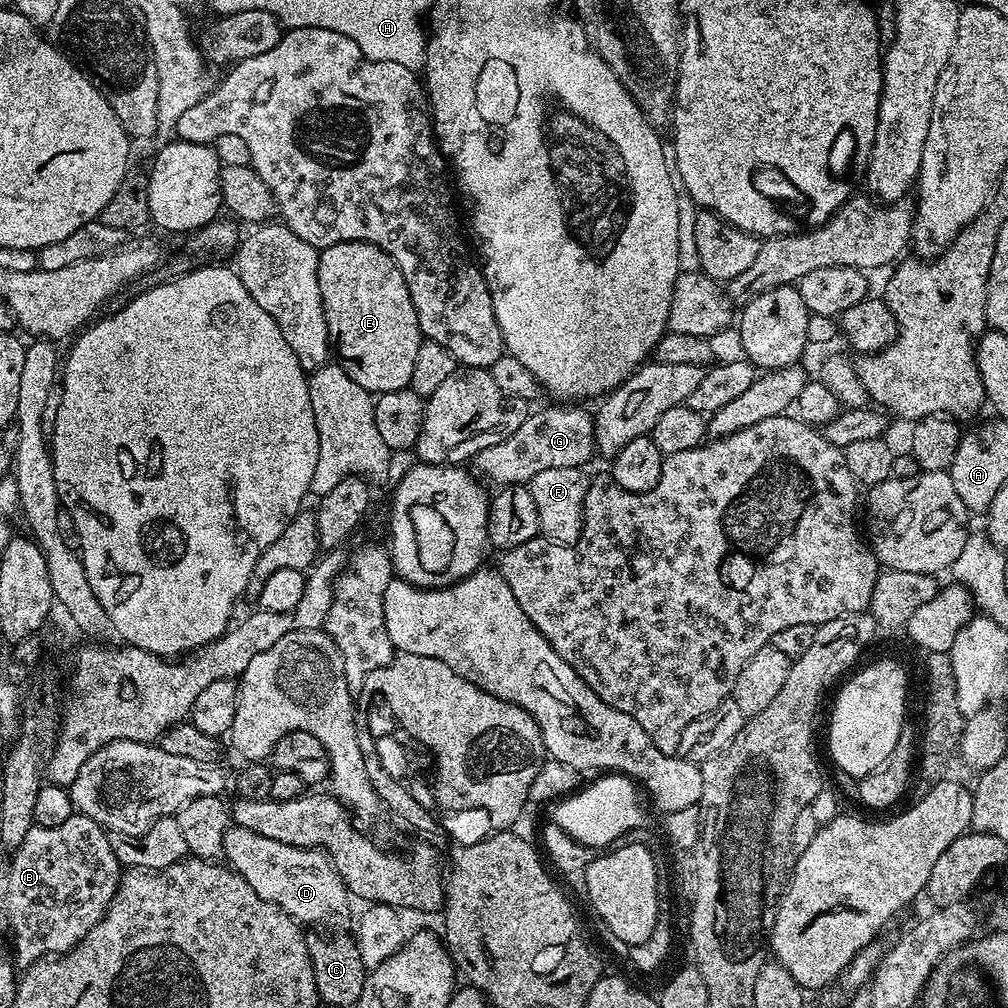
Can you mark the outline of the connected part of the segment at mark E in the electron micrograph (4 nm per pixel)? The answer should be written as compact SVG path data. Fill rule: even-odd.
M366 240L335 244L320 252L318 290L322 290L328 343L334 353L335 363L340 365L345 374L371 394L409 387L422 333L410 290L402 278L402 270L398 270L395 262L381 248Z

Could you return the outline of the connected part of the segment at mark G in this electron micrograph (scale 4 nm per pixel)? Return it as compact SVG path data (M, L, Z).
M580 406L556 407L560 408L529 411L518 430L508 432L500 438L505 440L500 440L497 444L486 445L472 460L471 467L475 475L485 481L488 479L495 486L527 485L534 474L539 474L542 470L559 470L562 466L583 469L584 463L596 452L593 413L583 412Z

